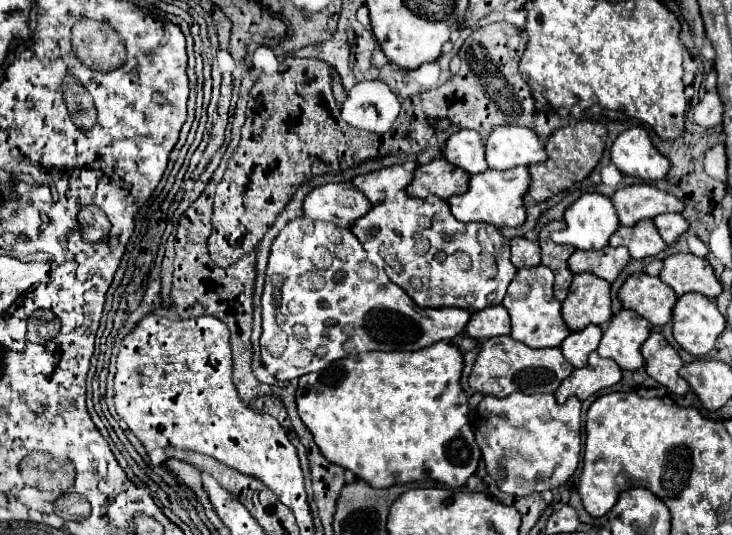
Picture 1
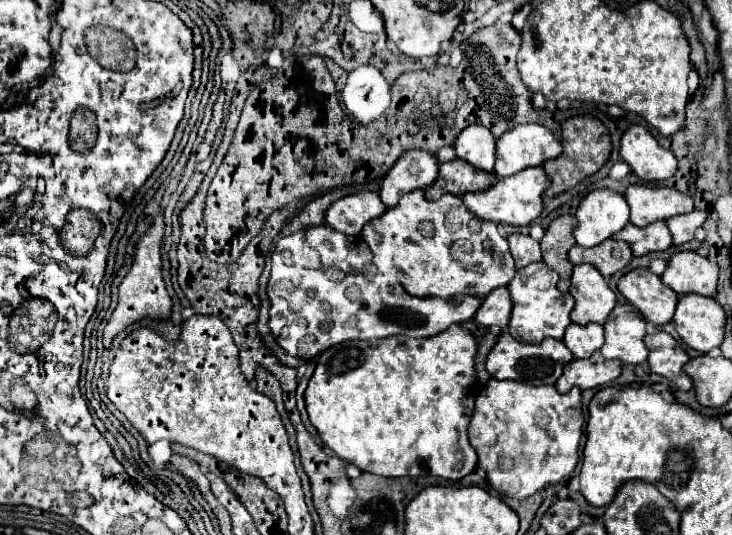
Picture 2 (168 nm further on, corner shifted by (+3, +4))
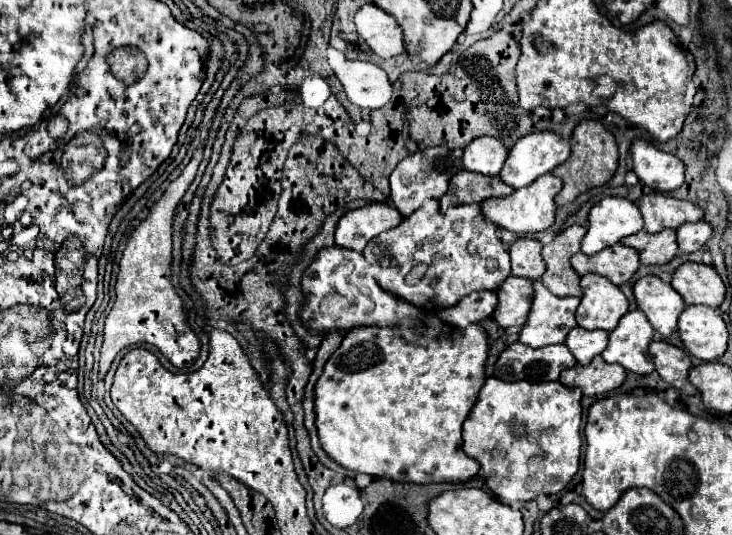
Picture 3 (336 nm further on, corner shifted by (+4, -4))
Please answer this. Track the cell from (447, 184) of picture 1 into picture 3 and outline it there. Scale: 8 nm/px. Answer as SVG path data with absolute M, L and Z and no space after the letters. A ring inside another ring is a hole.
M458 172L452 178L448 192L440 198L442 206L452 204L480 204L494 196L508 196L514 190L500 180L500 176L484 176L474 172Z

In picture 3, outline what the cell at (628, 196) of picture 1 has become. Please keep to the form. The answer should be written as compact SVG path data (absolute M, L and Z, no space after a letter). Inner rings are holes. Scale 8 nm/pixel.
M646 194L638 200L638 208L644 216L644 228L648 232L660 232L664 228L680 228L686 222L700 222L704 210L688 200L678 200L664 194Z

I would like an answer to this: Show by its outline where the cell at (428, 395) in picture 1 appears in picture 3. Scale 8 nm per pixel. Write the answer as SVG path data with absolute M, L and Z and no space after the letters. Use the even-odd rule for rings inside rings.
M428 314L428 318L422 320L422 324L414 324L414 326L406 326L406 324L398 324L398 326L358 326L352 328L340 348L330 356L330 360L324 366L322 376L316 382L316 400L314 400L314 408L316 408L316 428L318 428L318 436L322 442L324 452L336 460L340 466L354 470L354 472L362 472L362 474L370 474L376 478L390 478L396 482L414 482L414 484L428 484L428 482L466 482L472 476L478 474L480 464L466 456L462 450L462 424L464 420L470 416L478 392L486 380L484 368L486 368L486 360L488 360L488 334L482 326L478 324L470 324L466 328L454 328L452 324L444 324L436 314Z

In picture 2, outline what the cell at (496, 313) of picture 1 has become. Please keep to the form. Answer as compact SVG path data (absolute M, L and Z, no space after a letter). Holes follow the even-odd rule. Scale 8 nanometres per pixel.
M497 288L497 292L491 292L473 316L473 320L479 326L499 326L501 330L509 324L509 312L511 312L511 300L507 288Z

